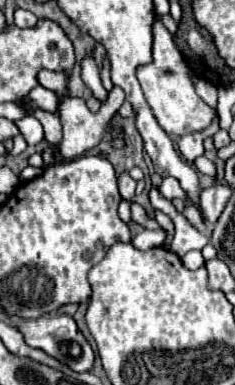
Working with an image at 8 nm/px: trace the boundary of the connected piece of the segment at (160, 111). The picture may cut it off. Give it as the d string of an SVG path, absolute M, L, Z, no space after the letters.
M154 19L152 25L154 33L154 43L152 43L152 57L154 61L150 65L144 65L138 69L138 81L142 85L144 97L158 121L158 125L170 135L170 137L182 137L188 133L198 133L204 131L212 119L214 119L214 109L210 109L194 91L194 85L190 81L190 69L184 63L182 53L174 45L174 39L170 31L162 25L160 19Z

